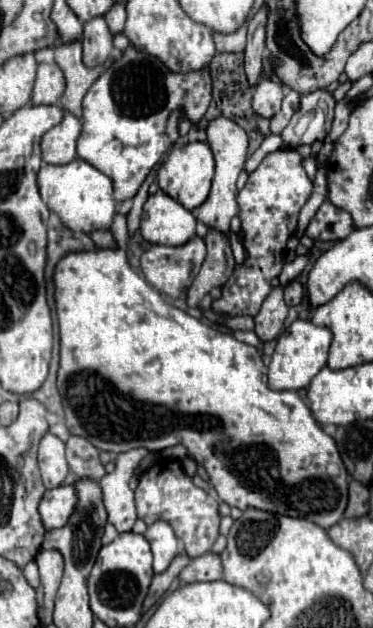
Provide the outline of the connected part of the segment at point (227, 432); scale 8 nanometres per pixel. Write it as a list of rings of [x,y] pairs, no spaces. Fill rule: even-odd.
[[[116,215],[112,223],[112,235],[116,241],[116,247],[108,249],[90,249],[90,251],[78,251],[78,253],[66,253],[56,269],[54,269],[54,299],[56,299],[56,315],[60,325],[60,369],[58,369],[58,389],[62,395],[64,411],[66,411],[66,427],[72,435],[82,435],[88,439],[96,449],[100,451],[112,451],[112,453],[124,453],[130,449],[144,447],[148,451],[162,451],[166,447],[172,447],[174,441],[184,445],[188,453],[196,459],[198,465],[202,465],[208,471],[208,483],[216,489],[218,497],[228,503],[230,507],[244,509],[260,509],[270,511],[276,515],[288,515],[298,519],[308,519],[322,529],[330,529],[334,523],[338,523],[344,515],[346,503],[348,503],[348,473],[340,461],[336,443],[330,435],[324,433],[324,429],[314,421],[310,409],[304,405],[304,401],[298,397],[296,391],[272,391],[266,387],[266,367],[262,361],[262,353],[246,345],[232,335],[220,333],[206,323],[190,317],[188,313],[176,309],[174,305],[166,303],[166,299],[150,287],[142,275],[134,273],[128,263],[128,231],[126,231],[126,217]],[[328,465],[336,465],[338,473],[330,475]]]

